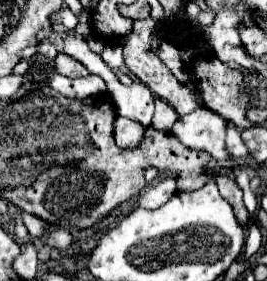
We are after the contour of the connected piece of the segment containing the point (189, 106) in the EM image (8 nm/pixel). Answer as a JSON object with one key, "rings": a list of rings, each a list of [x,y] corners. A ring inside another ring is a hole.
{"rings":[[[149,17],[145,21],[135,21],[133,25],[133,37],[127,39],[127,43],[123,45],[123,57],[125,57],[125,65],[127,69],[137,76],[138,79],[147,85],[157,97],[168,100],[168,103],[175,109],[176,112],[182,112],[182,114],[189,114],[198,106],[198,96],[191,89],[183,83],[179,83],[175,79],[175,75],[167,69],[165,63],[161,63],[161,59],[157,55],[151,53],[151,47],[149,47],[149,41],[153,37],[153,29],[155,29],[155,21]]]}

